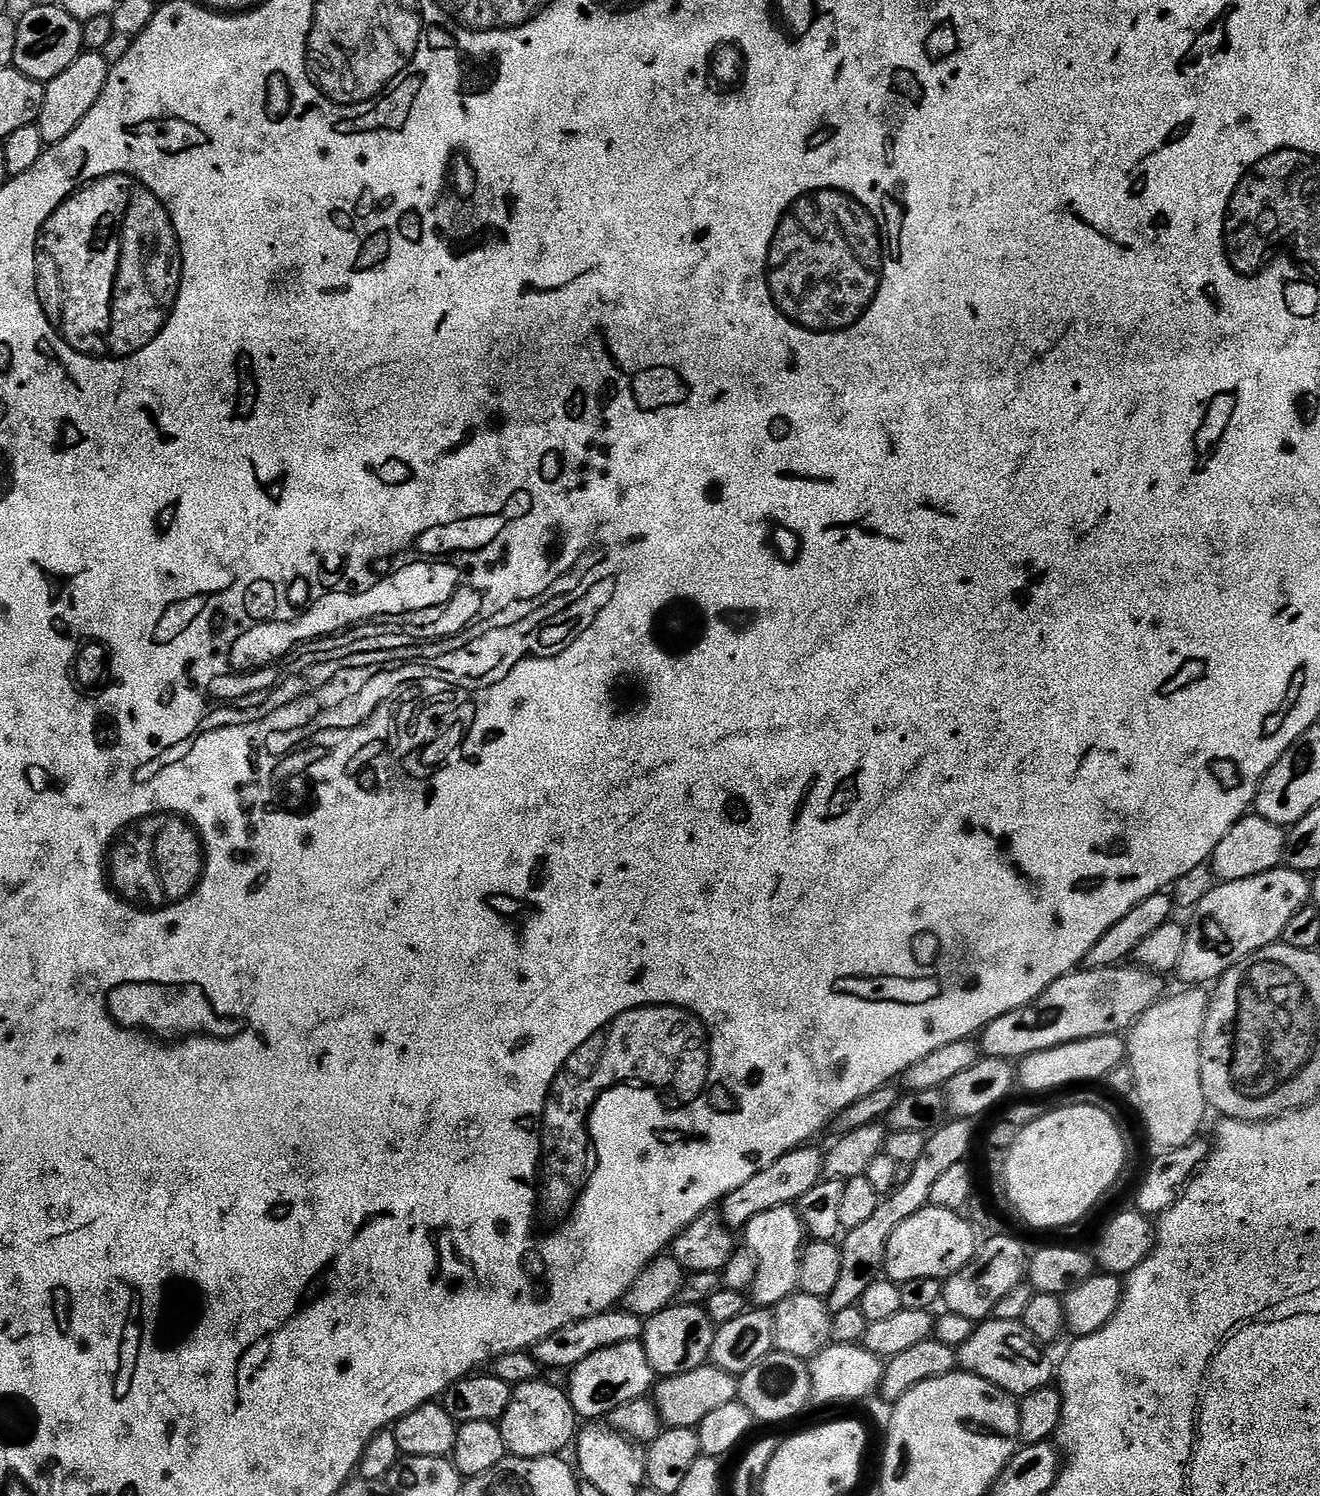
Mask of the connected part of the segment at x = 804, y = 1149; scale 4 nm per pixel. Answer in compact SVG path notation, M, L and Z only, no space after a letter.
M801 1146L792 1152L787 1152L774 1166L766 1166L750 1182L742 1182L738 1190L734 1190L722 1201L722 1217L733 1230L747 1229L750 1218L758 1218L758 1214L766 1214L766 1210L774 1210L778 1206L795 1205L802 1194L814 1190L814 1186L824 1176L824 1152L813 1146Z

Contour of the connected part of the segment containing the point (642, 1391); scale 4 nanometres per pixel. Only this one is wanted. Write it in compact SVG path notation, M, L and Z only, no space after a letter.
M640 1340L622 1342L618 1346L606 1346L590 1358L582 1358L571 1369L572 1376L566 1383L566 1391L574 1406L577 1417L592 1422L597 1418L607 1417L608 1413L639 1396L648 1396L654 1388L654 1373L646 1358L646 1350Z

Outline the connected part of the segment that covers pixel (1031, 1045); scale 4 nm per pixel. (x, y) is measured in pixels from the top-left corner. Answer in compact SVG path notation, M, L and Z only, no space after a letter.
M1139 966L1128 967L1084 968L1058 978L1033 1004L994 1018L994 1022L979 1033L981 1053L1016 1062L1036 1051L1050 1050L1064 1043L1127 1033L1136 1019L1166 992L1160 981L1163 979L1157 973Z

